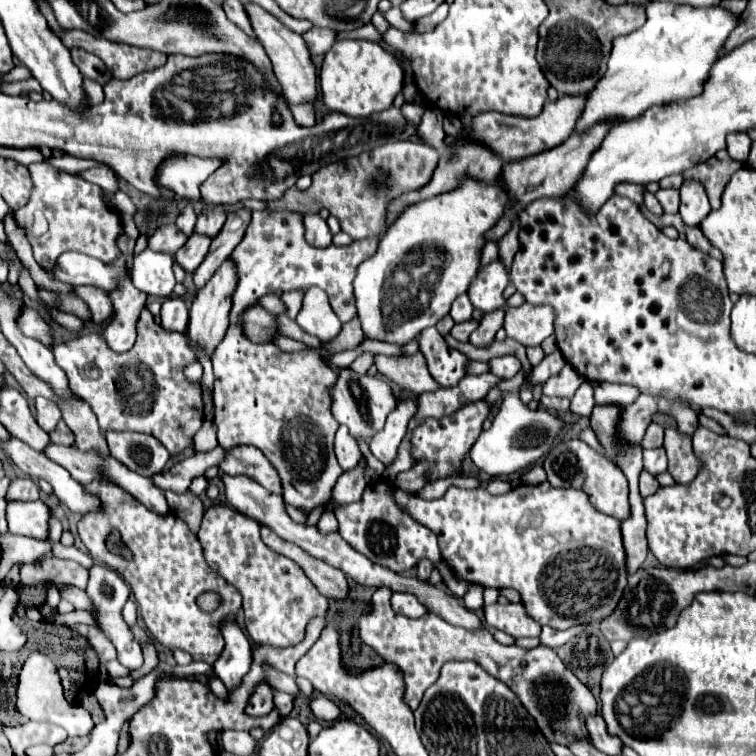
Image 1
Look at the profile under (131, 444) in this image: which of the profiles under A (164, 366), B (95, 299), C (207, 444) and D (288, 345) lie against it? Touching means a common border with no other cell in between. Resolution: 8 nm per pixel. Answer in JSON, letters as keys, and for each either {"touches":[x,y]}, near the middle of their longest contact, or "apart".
{"A":{"touches":[145,433]},"B":"apart","C":"apart","D":"apart"}

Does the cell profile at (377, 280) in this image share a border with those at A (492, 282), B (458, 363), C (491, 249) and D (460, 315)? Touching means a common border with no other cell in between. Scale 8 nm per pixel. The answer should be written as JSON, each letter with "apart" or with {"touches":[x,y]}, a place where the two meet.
{"A":{"touches":[472,279]},"B":{"touches":[424,329]},"C":{"touches":[480,255]},"D":{"touches":[453,301]}}

